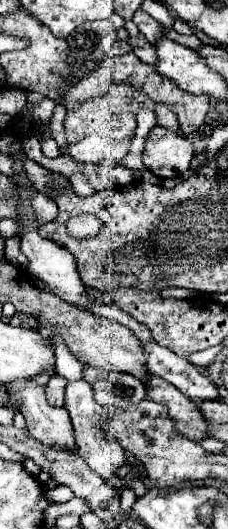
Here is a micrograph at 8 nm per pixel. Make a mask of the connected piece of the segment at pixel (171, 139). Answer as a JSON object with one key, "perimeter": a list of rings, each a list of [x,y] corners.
{"perimeter":[[[151,130],[151,140],[145,144],[143,164],[155,176],[163,178],[166,188],[185,180],[183,172],[189,168],[195,150],[193,142],[171,130]]]}

